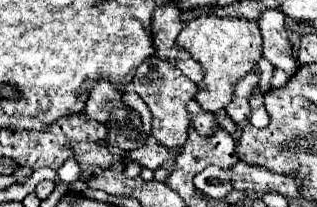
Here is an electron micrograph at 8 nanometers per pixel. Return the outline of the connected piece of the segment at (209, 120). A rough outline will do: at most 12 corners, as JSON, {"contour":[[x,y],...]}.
{"contour":[[188,104],[192,128],[200,136],[212,136],[218,126],[212,112]]}

